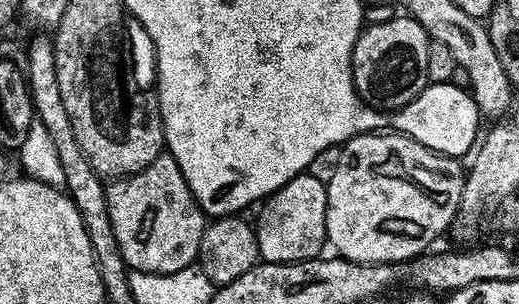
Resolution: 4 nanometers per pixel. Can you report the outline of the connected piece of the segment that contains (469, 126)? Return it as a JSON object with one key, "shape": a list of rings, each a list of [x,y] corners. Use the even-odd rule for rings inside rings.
{"shape":[[[450,83],[429,84],[422,90],[420,97],[412,101],[411,112],[410,134],[422,146],[435,152],[443,152],[444,155],[453,158],[463,157],[463,152],[473,151],[478,140],[478,133],[481,131],[482,113],[467,91],[456,89]],[[476,131],[478,131],[477,136]]]}

